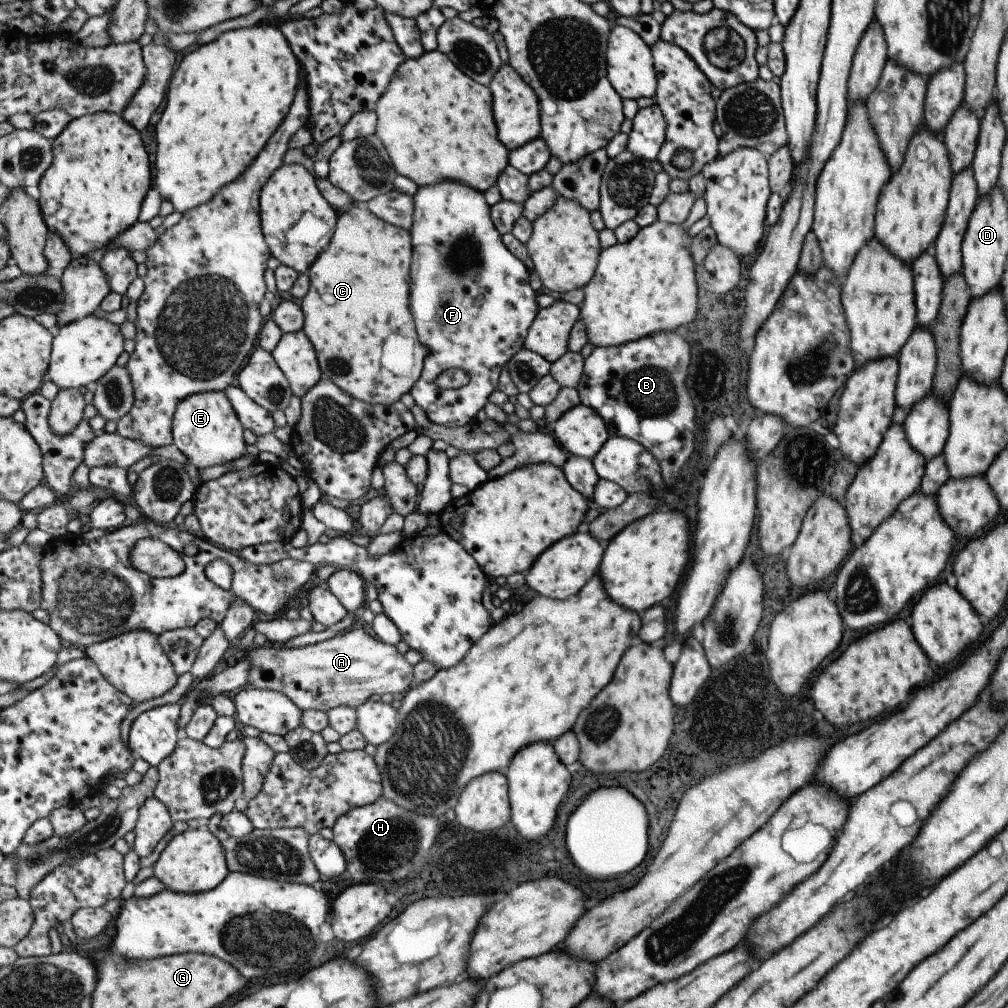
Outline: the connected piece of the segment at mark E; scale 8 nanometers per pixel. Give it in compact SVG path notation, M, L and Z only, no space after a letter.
M226 391L199 393L179 403L172 433L176 448L187 458L188 464L201 470L239 460L247 452L245 428Z

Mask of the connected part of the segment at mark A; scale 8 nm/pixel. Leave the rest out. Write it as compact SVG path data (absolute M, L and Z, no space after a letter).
M361 629L340 632L338 636L302 647L284 648L271 644L252 648L247 658L251 665L248 682L253 687L282 692L304 711L317 709L328 712L341 705L349 705L357 709L371 697L379 697L387 692L400 697L412 688L414 679L414 666L407 660L405 654L397 650L397 646L381 640L377 642L375 636Z

